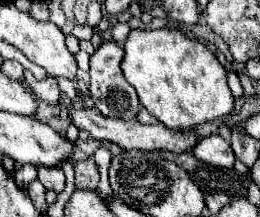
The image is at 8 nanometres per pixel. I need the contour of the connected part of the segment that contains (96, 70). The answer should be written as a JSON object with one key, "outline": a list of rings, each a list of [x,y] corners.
{"outline":[[[114,40],[102,42],[98,46],[98,50],[90,56],[90,96],[94,100],[96,110],[106,116],[106,118],[120,118],[120,120],[134,120],[138,114],[138,94],[134,90],[132,84],[126,82],[126,78],[122,76],[120,70],[120,62],[122,62],[124,50],[122,46],[118,46]]]}

